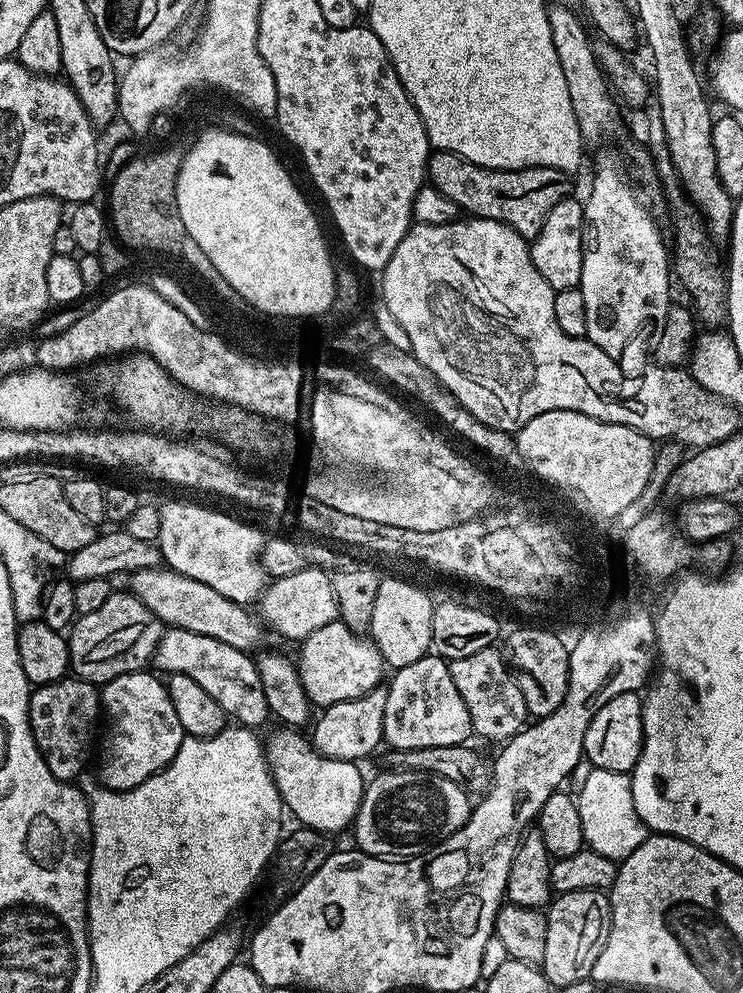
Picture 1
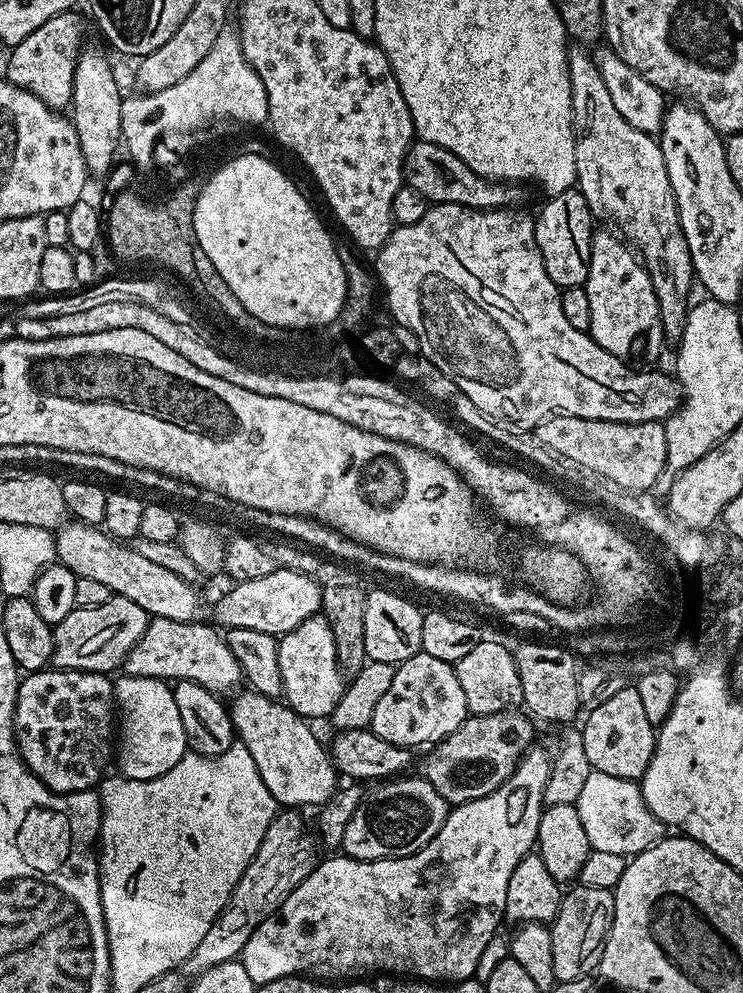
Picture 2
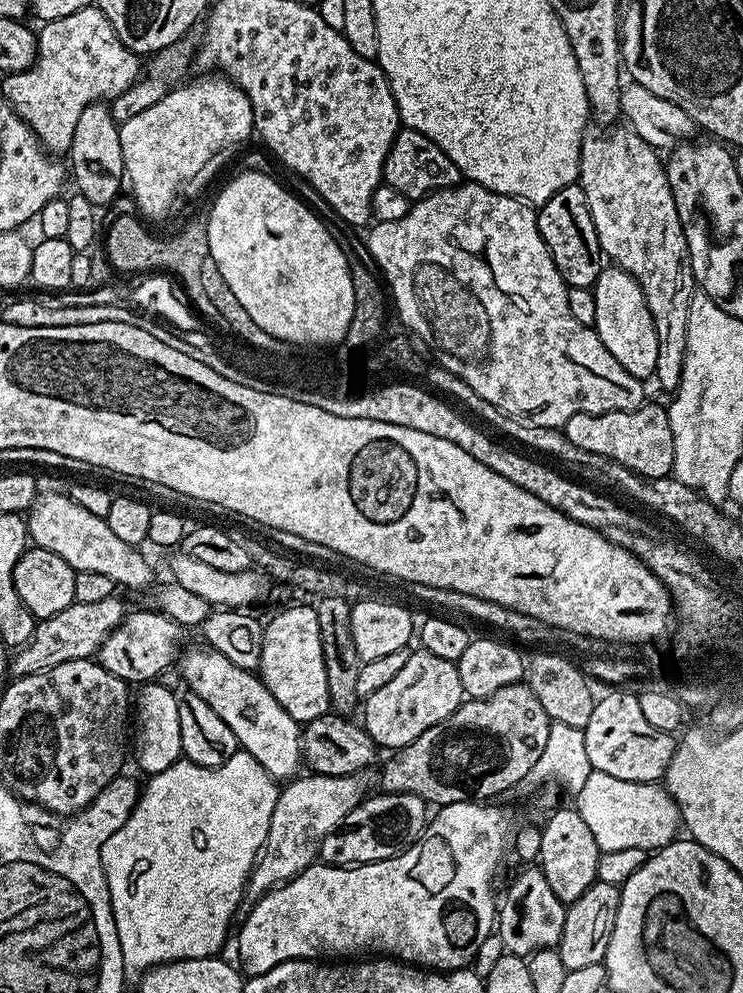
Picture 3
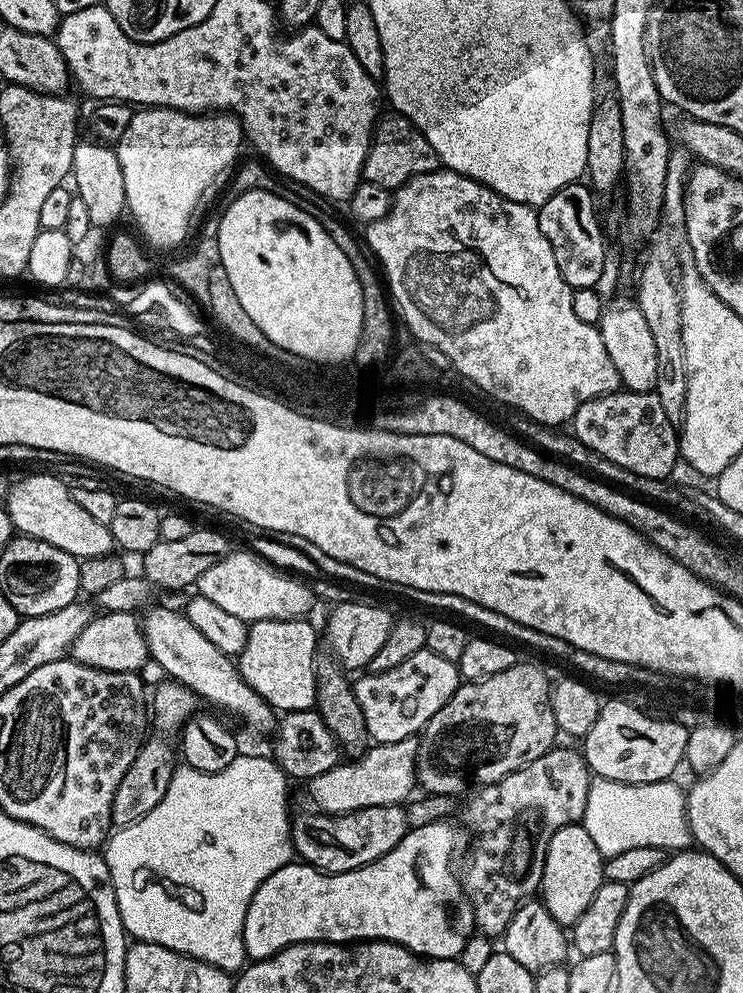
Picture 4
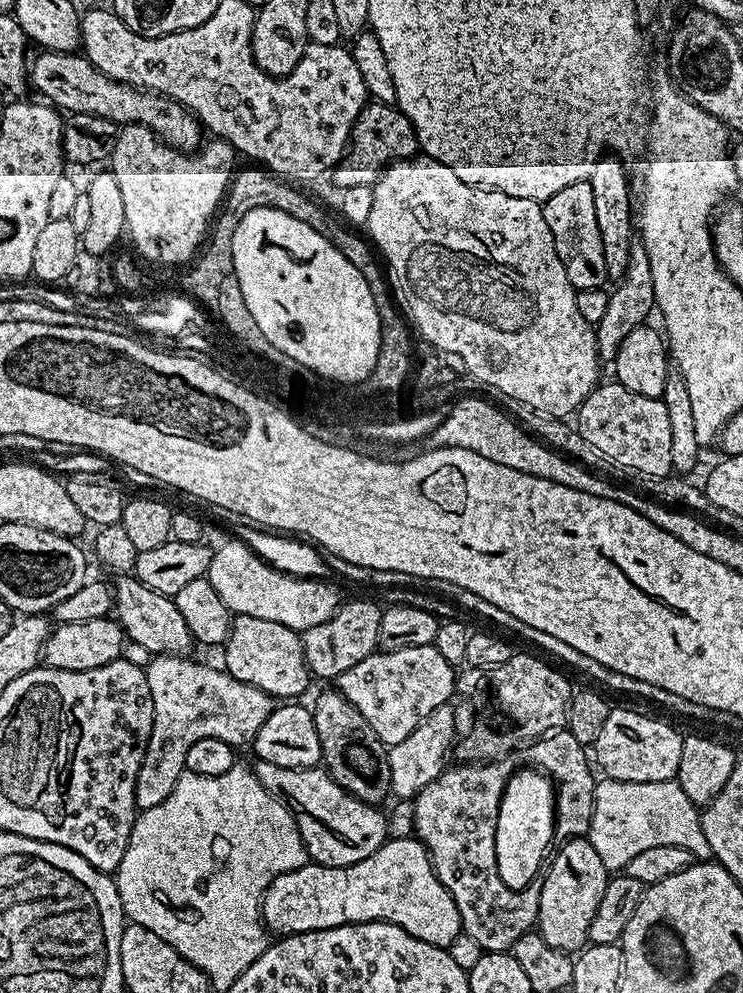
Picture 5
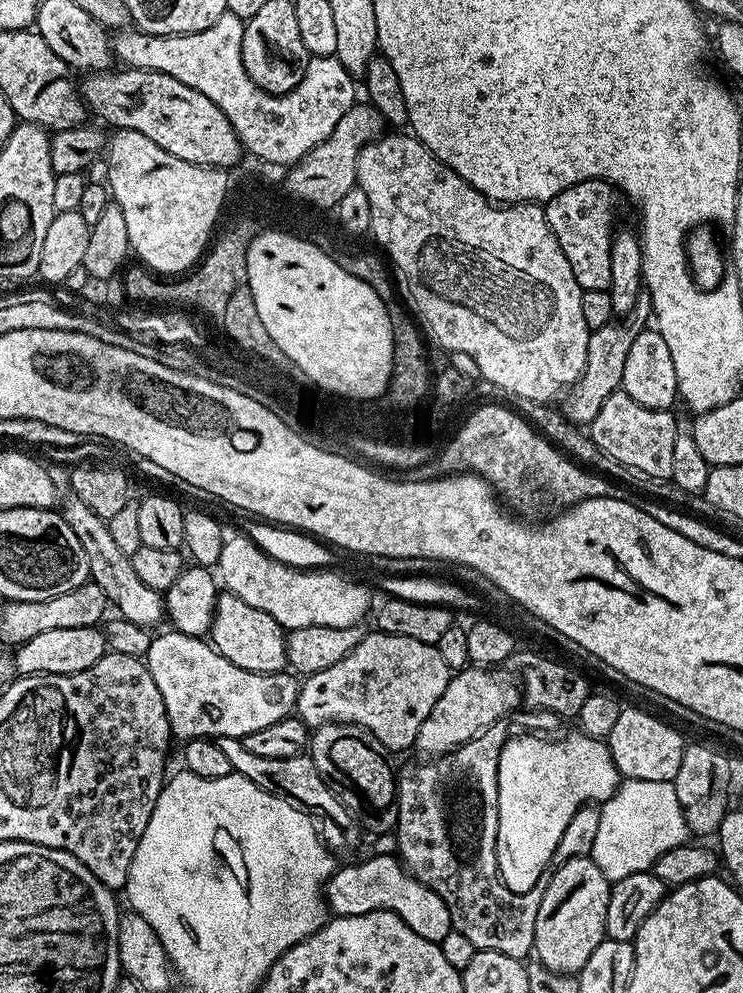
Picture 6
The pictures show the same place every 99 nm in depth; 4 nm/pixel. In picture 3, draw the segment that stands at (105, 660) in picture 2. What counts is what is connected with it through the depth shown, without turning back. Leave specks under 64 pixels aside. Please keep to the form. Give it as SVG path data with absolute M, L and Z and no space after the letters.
M118 598L102 602L72 603L58 614L39 621L27 644L19 645L16 657L12 660L12 676L33 676L35 672L44 672L71 660L87 660L99 653L100 644L112 629L117 628L126 615L126 607Z

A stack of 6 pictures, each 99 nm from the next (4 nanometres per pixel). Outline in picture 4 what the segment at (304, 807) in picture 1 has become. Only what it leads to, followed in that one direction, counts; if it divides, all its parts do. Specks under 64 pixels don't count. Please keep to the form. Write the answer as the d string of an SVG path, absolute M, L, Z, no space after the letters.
M149 607L143 613L142 627L149 657L153 661L157 660L161 670L169 672L172 675L169 677L175 683L184 684L201 701L209 700L214 707L221 708L222 711L229 712L230 715L237 716L238 719L245 720L256 728L273 723L274 710L244 681L237 661L222 654L222 650L218 650L214 642L206 639L183 611Z

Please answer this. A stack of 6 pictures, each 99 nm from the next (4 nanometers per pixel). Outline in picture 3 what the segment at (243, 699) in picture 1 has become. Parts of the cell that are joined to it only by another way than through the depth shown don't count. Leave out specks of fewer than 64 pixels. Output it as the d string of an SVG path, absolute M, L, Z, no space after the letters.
M129 611L118 627L112 629L112 633L101 642L98 653L98 662L103 668L110 670L110 674L118 674L118 678L132 686L155 681L159 672L166 671L171 664L173 667L178 656L176 635L182 632L181 625L158 611L147 611Z

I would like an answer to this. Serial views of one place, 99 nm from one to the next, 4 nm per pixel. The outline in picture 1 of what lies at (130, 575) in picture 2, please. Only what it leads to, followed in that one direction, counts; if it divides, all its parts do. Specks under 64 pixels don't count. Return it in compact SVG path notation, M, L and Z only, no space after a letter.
M164 566L133 572L130 580L132 580L132 585L130 585L132 595L137 596L159 618L161 624L168 628L181 628L190 630L194 634L206 634L206 638L218 638L218 642L226 642L226 646L234 646L247 653L251 653L252 648L259 649L261 647L259 644L264 632L266 633L265 625L253 613L252 617L248 613L251 611L245 605L230 602L230 598L222 598L222 594L218 594L218 590L213 590L202 582L194 582L194 578L186 578Z

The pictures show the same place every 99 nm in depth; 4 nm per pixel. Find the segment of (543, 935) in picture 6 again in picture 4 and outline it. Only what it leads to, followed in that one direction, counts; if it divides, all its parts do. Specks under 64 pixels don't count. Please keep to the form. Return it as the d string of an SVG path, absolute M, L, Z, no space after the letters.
M583 823L562 826L546 845L546 862L542 870L539 895L546 910L560 924L571 926L582 918L582 910L590 906L590 898L598 894L598 886L603 884L604 861L606 857L600 848L594 846L592 832Z

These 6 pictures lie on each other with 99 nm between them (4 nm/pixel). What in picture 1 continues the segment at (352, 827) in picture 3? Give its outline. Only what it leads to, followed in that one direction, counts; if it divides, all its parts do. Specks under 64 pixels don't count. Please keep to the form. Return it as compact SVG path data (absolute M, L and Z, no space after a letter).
M387 770L369 779L354 821L355 847L367 856L419 856L450 838L468 821L474 807L462 786L433 772Z

